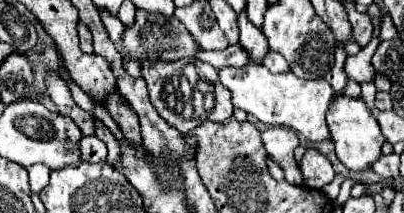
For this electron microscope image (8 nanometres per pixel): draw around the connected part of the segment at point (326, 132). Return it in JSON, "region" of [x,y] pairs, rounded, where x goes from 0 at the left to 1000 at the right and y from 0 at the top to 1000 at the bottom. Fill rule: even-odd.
{"region":[[[604,305],[604,315],[554,315],[545,324],[545,390],[574,427],[574,474],[589,512],[624,531],[639,568],[658,587],[708,596],[757,643],[772,671],[817,662],[817,606],[807,587],[807,521],[827,455],[837,446],[807,371],[757,380],[733,362],[723,333],[673,352],[649,305]]]}

